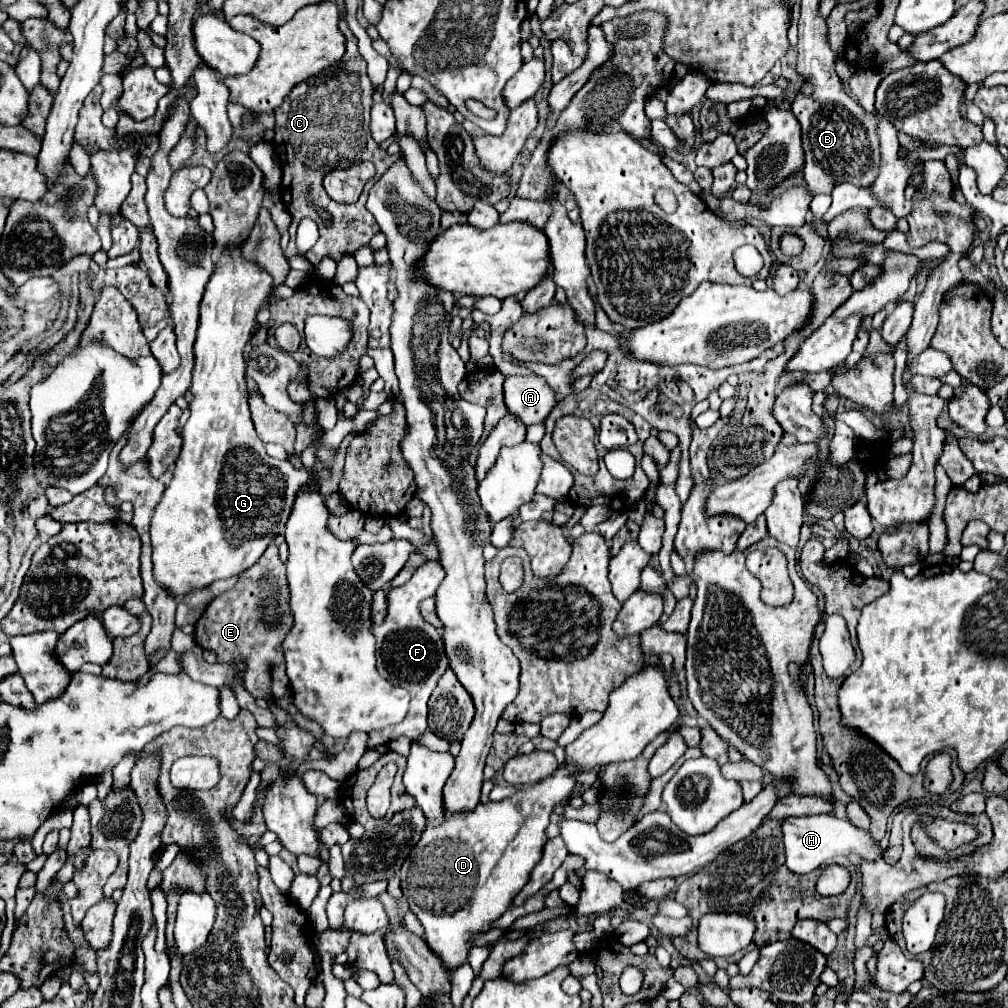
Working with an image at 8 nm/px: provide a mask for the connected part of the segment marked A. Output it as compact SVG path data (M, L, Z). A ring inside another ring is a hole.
M537 374L509 376L503 388L507 410L525 424L543 422L557 406L557 392Z

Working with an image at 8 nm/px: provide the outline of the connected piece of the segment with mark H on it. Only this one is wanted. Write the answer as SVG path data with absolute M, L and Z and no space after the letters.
M809 814L809 816L787 816L781 820L783 844L787 868L795 874L807 874L823 864L833 862L837 856L861 856L863 860L879 860L885 854L885 848L871 836L869 830L857 828L849 820L839 820L833 814Z

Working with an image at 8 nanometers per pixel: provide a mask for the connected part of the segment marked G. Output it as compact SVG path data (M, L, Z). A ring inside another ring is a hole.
M243 244L241 248L223 248L217 262L215 262L215 272L213 276L209 278L207 282L207 288L205 288L205 294L203 294L203 300L201 300L201 318L199 318L199 330L197 330L197 340L195 340L195 368L193 368L193 384L191 384L191 394L193 394L193 400L191 400L191 416L187 420L187 424L183 426L181 430L181 436L183 436L183 450L177 458L177 464L175 464L175 470L173 470L173 480L171 484L165 488L163 496L161 496L161 502L157 504L155 508L155 514L153 514L153 520L151 520L151 544L153 544L153 574L155 574L155 580L167 588L171 594L175 596L183 596L187 594L189 590L193 588L205 588L209 586L211 582L215 580L221 580L221 578L231 578L235 574L241 574L243 570L251 568L259 558L261 554L267 550L267 546L281 534L285 532L285 524L289 520L289 512L293 510L293 500L297 498L297 492L301 488L301 484L305 484L309 480L309 474L301 468L293 468L289 460L273 460L267 456L265 452L265 442L257 436L255 428L253 428L253 422L251 422L251 416L249 416L249 404L247 404L247 384L245 384L245 360L243 360L243 348L245 344L249 342L249 336L251 332L255 330L257 326L257 316L259 316L259 310L269 302L269 296L271 296L271 286L273 286L273 278L261 268L257 266L255 262L249 262L245 260L243 256Z

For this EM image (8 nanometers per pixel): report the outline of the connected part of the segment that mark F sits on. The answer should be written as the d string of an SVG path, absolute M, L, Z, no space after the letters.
M427 560L417 568L413 578L405 582L401 588L393 588L387 594L389 600L389 612L381 626L373 628L373 634L377 638L377 670L379 674L389 680L395 686L403 686L411 694L411 706L405 716L405 720L397 726L389 726L377 732L369 734L369 746L377 744L389 744L393 738L407 736L409 740L417 740L425 728L427 728L427 702L437 686L439 676L449 668L441 634L425 622L419 614L419 602L423 602L429 596L435 596L437 586L445 578L445 570L437 560Z

